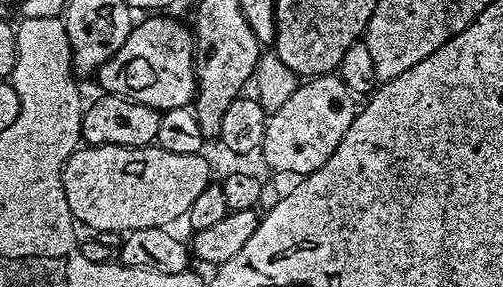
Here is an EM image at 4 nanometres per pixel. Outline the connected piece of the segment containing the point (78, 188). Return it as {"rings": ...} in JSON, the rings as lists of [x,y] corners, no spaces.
{"rings":[[[102,143],[100,145],[85,145],[70,155],[69,160],[65,163],[65,168],[61,170],[61,180],[63,181],[63,189],[67,197],[67,205],[71,209],[74,220],[78,224],[86,223],[90,227],[90,232],[101,233],[97,231],[121,231],[120,233],[128,233],[135,229],[147,229],[148,227],[168,228],[169,223],[173,223],[177,218],[188,216],[191,205],[195,205],[195,197],[199,197],[199,193],[203,193],[203,189],[211,181],[209,175],[209,163],[204,159],[204,154],[188,155],[187,153],[173,153],[167,149],[156,145],[148,147],[124,147],[123,145],[115,145],[114,143]]]}

